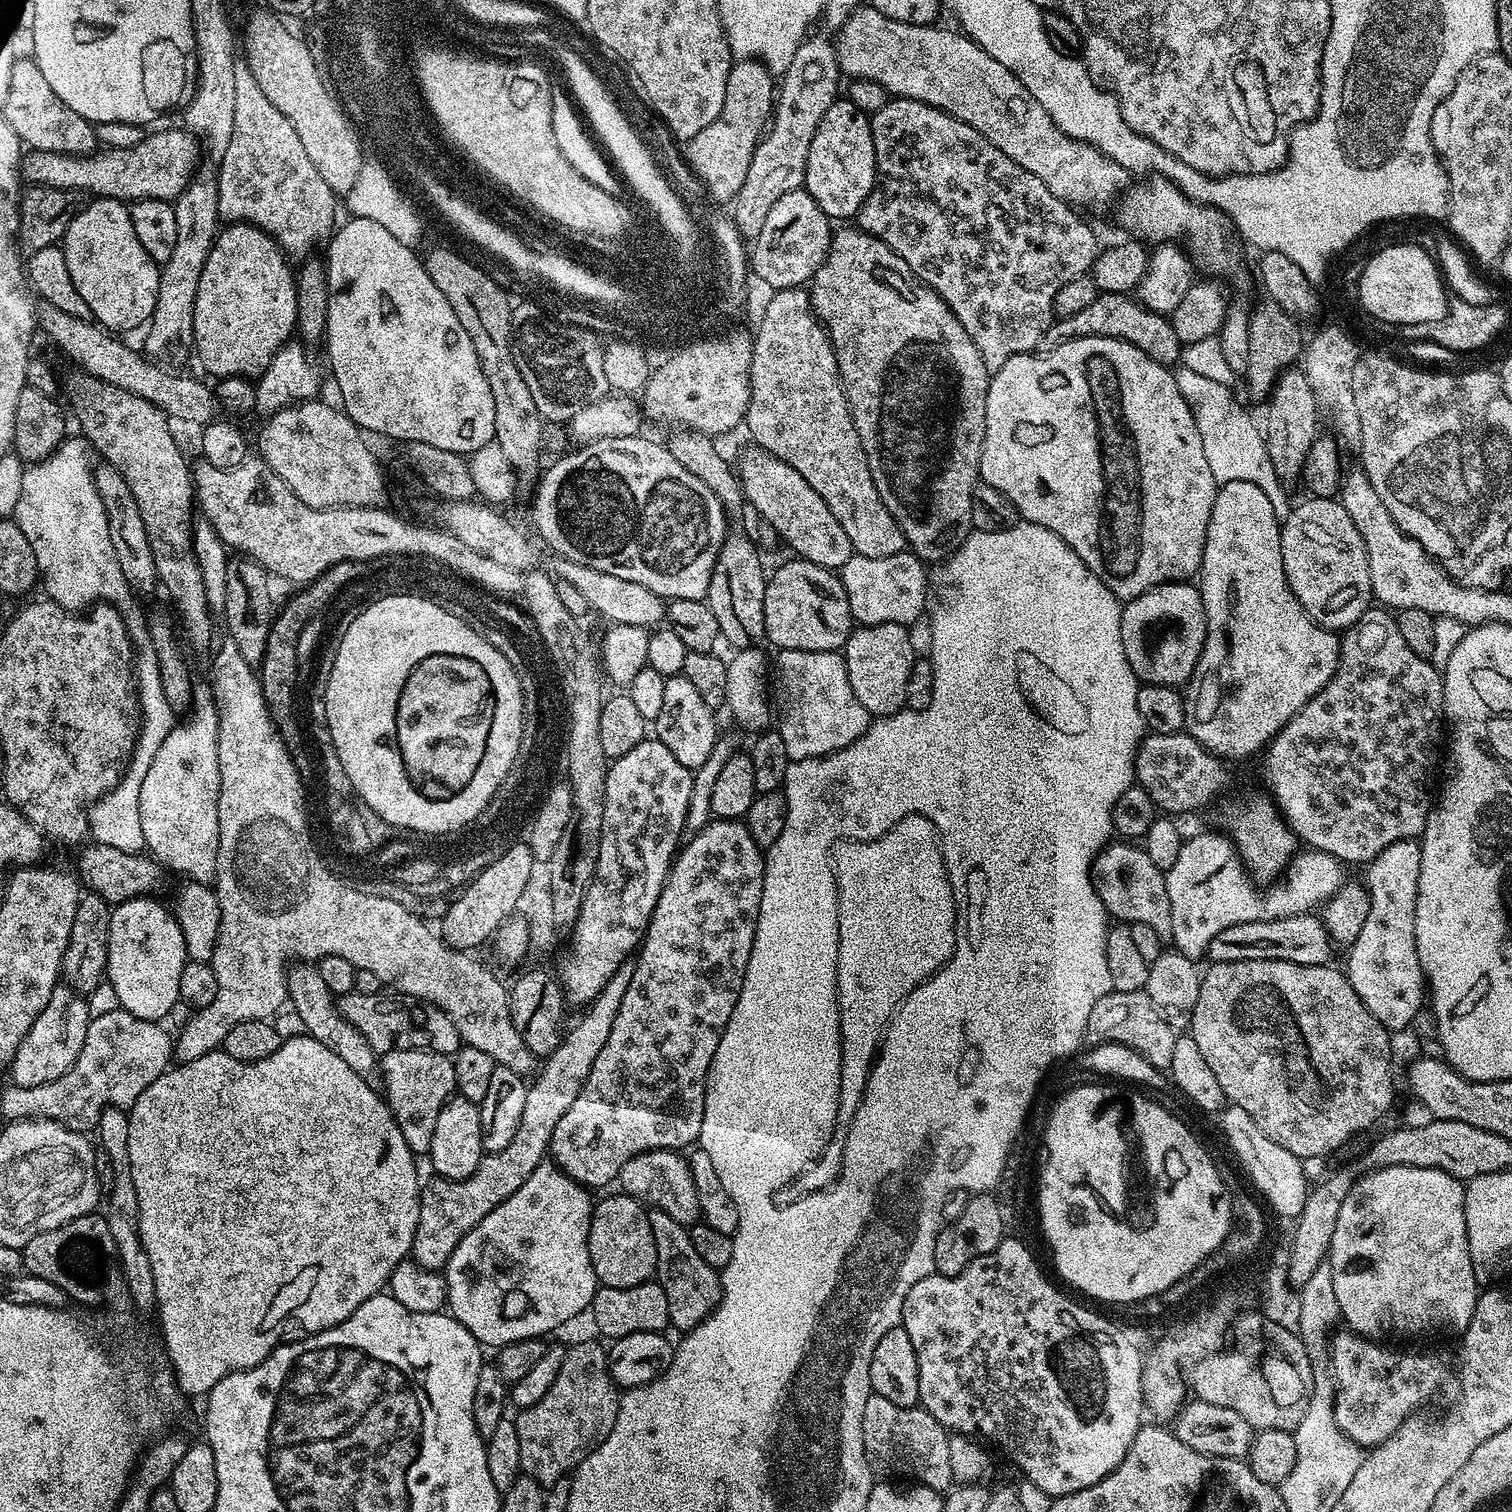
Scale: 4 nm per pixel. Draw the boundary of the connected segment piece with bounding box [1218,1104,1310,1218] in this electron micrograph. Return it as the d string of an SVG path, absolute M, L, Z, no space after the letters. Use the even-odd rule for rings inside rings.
M1228 1104L1224 1111L1219 1113L1218 1120L1224 1127L1224 1136L1228 1139L1233 1154L1240 1159L1245 1174L1252 1179L1251 1187L1260 1196L1264 1195L1263 1203L1268 1208L1272 1207L1280 1216L1289 1216L1289 1218L1300 1216L1306 1206L1310 1191L1308 1176L1304 1173L1305 1161L1299 1156L1290 1154L1290 1150L1286 1150L1286 1146L1278 1146L1278 1142L1274 1142L1274 1138L1266 1138L1266 1134L1262 1134L1262 1130L1258 1130L1254 1118L1250 1118L1250 1114L1246 1114L1246 1110L1242 1110L1242 1106Z

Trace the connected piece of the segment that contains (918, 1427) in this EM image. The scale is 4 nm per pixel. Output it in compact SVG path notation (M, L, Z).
M873 1394L870 1399L866 1402L866 1410L862 1410L862 1434L864 1435L864 1457L866 1462L870 1466L870 1470L877 1477L880 1478L896 1478L892 1476L901 1476L901 1481L904 1482L915 1482L924 1485L925 1488L933 1488L935 1492L945 1493L949 1488L953 1487L954 1481L952 1478L952 1471L950 1470L950 1444L949 1444L949 1433L935 1420L935 1418L922 1407L914 1408L903 1408L902 1406L894 1406L894 1402L890 1402L890 1398L882 1398Z

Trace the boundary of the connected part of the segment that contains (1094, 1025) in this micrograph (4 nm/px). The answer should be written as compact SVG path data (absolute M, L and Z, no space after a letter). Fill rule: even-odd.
M1109 990L1098 1002L1094 1002L1094 1010L1090 1010L1090 1018L1086 1018L1084 1039L1089 1045L1121 1044L1130 1046L1150 1066L1161 1070L1170 1069L1170 1061L1174 1058L1174 1042L1178 1032L1167 1024L1144 990L1138 992L1113 992Z

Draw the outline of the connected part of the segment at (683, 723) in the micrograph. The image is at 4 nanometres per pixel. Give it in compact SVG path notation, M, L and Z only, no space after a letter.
M682 674L667 677L663 698L662 710L654 722L655 739L660 740L662 746L666 746L666 750L670 750L670 754L674 754L674 758L678 758L678 762L682 762L682 766L693 770L700 768L702 762L706 762L706 758L710 758L710 750L714 750L718 739L718 733L716 733L717 713L710 706L706 706L706 702L702 702L702 698L698 695L697 688L691 684L690 678L686 678Z

